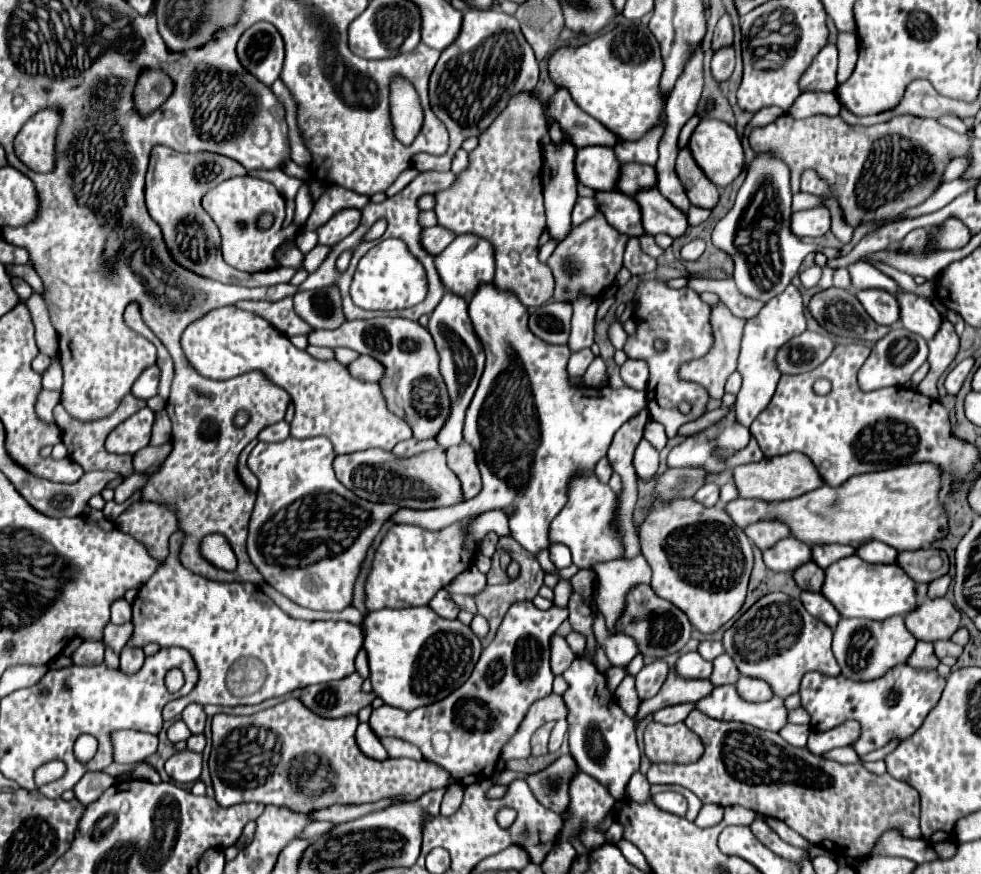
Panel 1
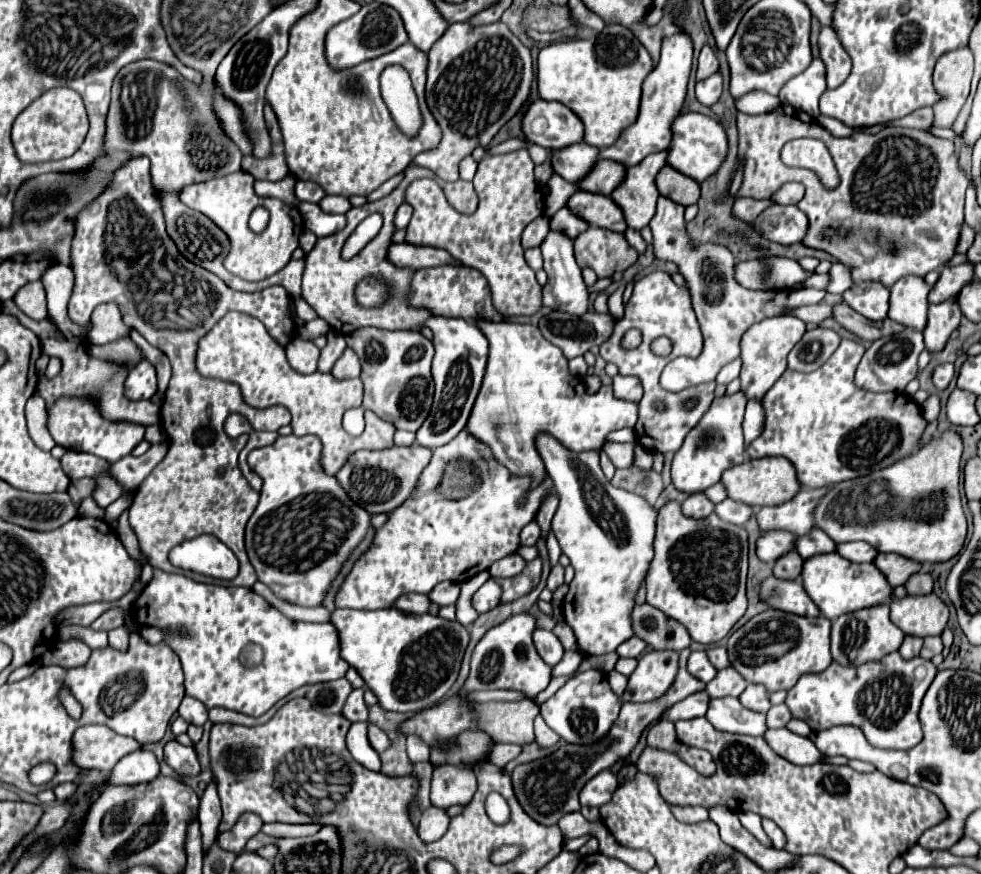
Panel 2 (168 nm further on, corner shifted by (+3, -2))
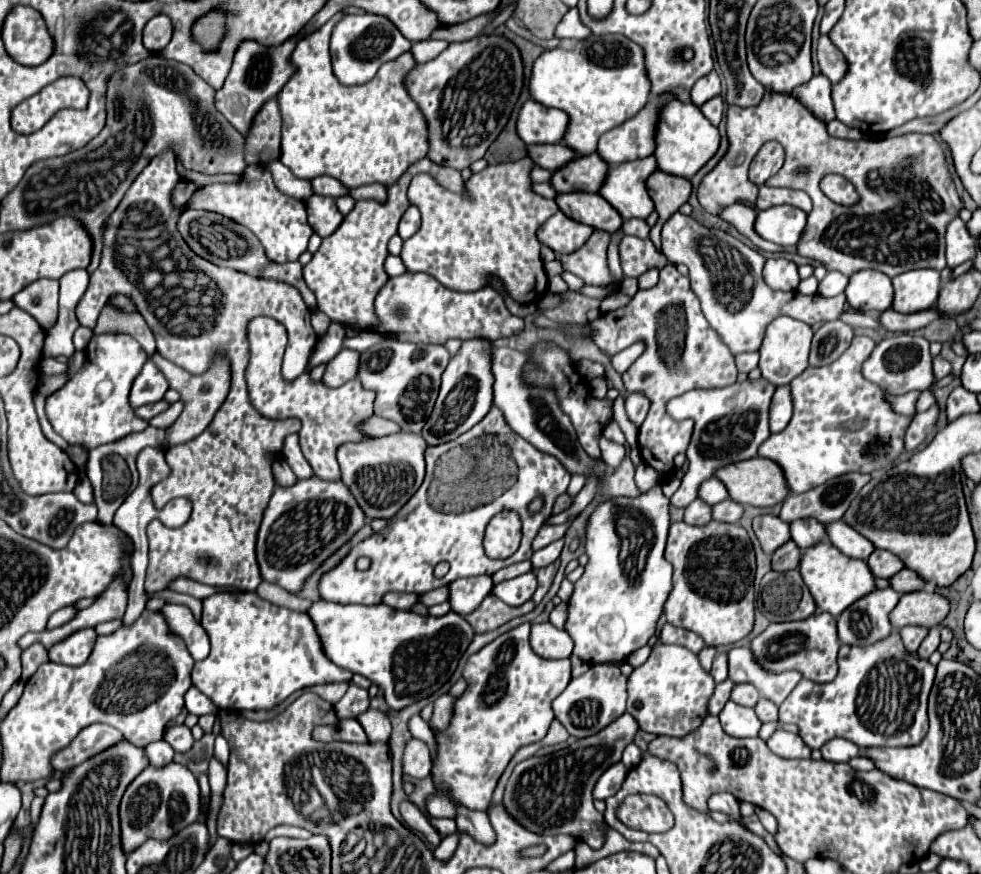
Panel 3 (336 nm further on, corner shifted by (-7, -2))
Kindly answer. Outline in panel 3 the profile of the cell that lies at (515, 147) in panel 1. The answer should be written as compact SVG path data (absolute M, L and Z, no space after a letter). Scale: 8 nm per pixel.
M528 156L516 162L488 166L466 182L466 188L470 190L468 196L460 196L446 190L444 186L438 186L438 182L434 182L430 174L418 174L408 188L408 198L422 212L422 226L412 238L404 242L404 248L400 252L406 268L410 272L428 272L438 278L438 282L442 282L446 288L460 292L478 290L488 284L488 276L498 276L504 282L506 292L516 302L538 302L548 292L548 276L540 258L540 242L536 238L536 232L538 226L546 222L546 218L558 212L558 204L554 200L542 198L532 190L530 172L534 166L534 160Z

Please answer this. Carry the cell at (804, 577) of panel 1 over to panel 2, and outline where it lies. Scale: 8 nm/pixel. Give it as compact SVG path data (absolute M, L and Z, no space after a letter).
M788 550L784 556L780 556L776 562L774 562L774 568L772 568L772 574L776 578L788 578L788 580L794 580L800 576L800 570L802 570L802 558L800 554L796 554L796 550Z

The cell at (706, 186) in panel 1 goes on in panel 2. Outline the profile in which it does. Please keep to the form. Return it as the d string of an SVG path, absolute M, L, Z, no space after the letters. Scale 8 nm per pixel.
M664 166L656 174L654 182L656 182L656 188L658 188L660 196L666 196L672 202L678 202L682 206L696 204L698 198L700 198L700 186L698 186L698 182L694 182L692 178L676 172L670 166Z

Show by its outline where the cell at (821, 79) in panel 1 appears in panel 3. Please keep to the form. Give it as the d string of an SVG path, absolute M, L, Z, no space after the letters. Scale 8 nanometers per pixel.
M816 74L812 80L808 80L802 86L796 86L792 90L794 98L798 98L816 118L822 122L834 120L834 106L830 98L832 82L824 74Z

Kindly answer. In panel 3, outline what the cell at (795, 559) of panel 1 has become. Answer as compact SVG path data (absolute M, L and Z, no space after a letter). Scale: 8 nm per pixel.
M758 516L754 518L754 532L762 544L762 550L770 556L778 546L784 546L784 542L790 540L790 524L782 522L776 516Z

